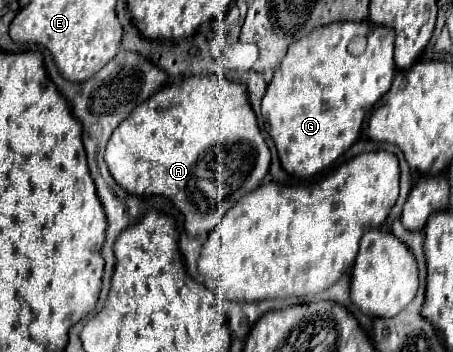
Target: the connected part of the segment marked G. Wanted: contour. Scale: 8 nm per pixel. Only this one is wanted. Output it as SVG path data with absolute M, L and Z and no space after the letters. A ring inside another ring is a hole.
M368 20L328 24L310 32L302 40L292 42L262 100L262 114L270 120L270 136L278 148L282 168L292 176L308 178L336 162L340 154L358 140L366 114L390 90L394 70L394 32ZM361 37L366 38L368 44L364 52L358 54L354 46L352 49L351 42Z

